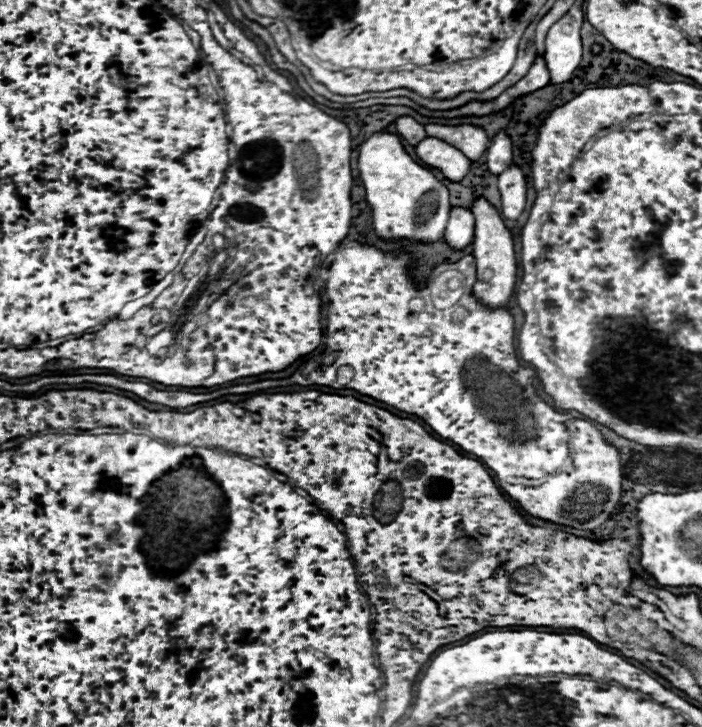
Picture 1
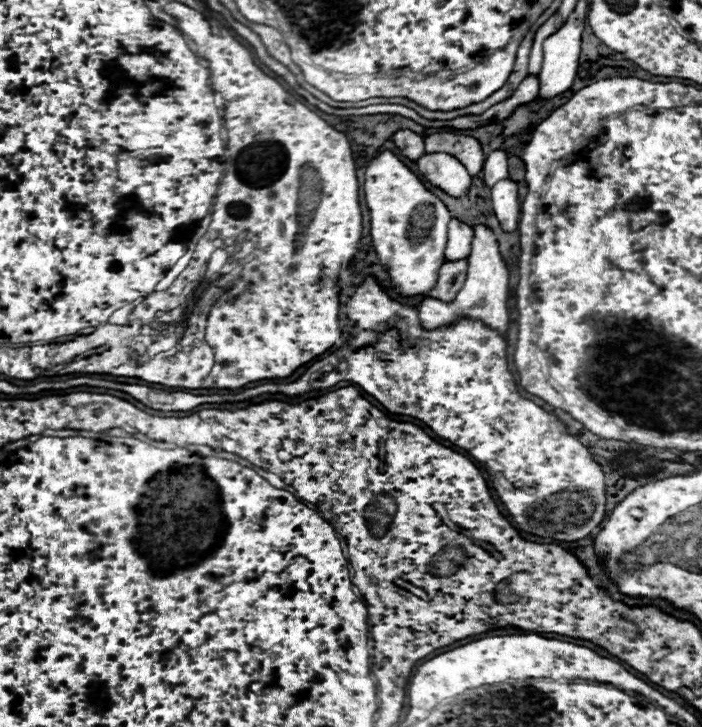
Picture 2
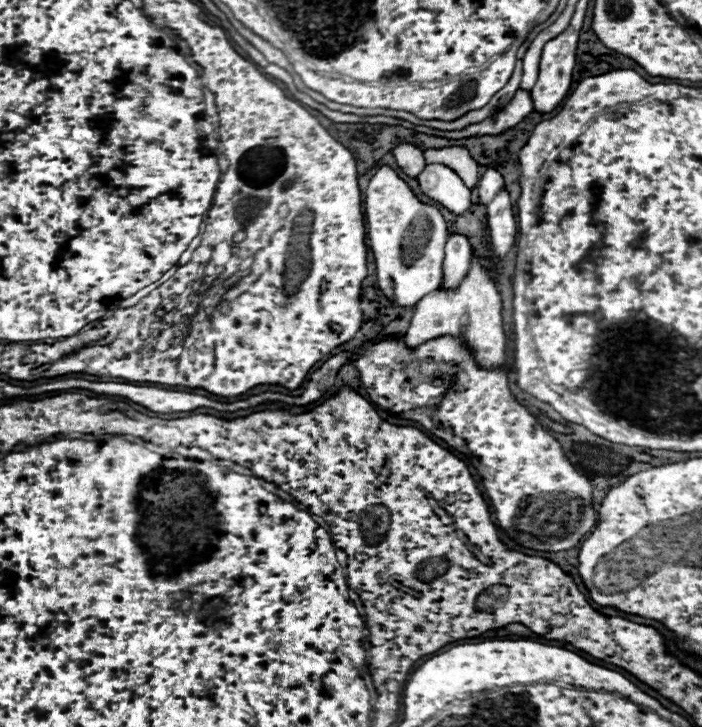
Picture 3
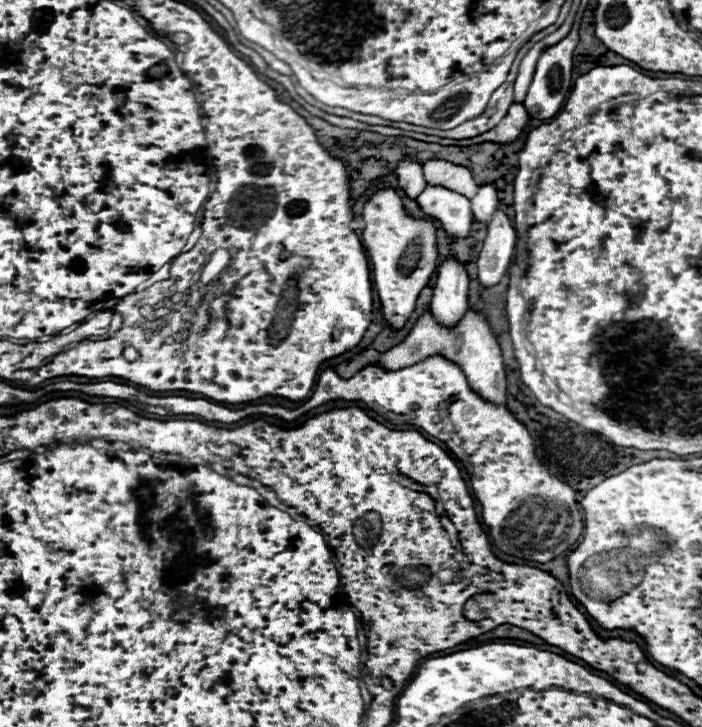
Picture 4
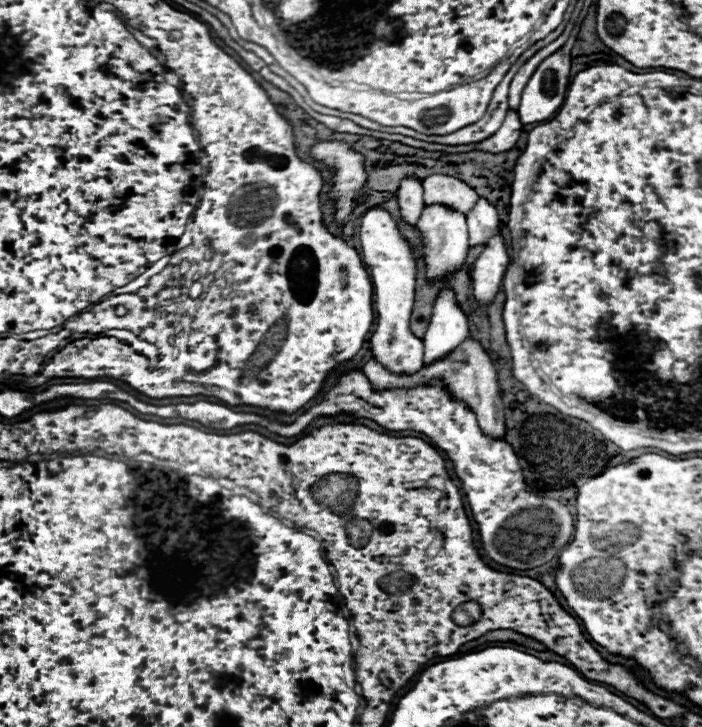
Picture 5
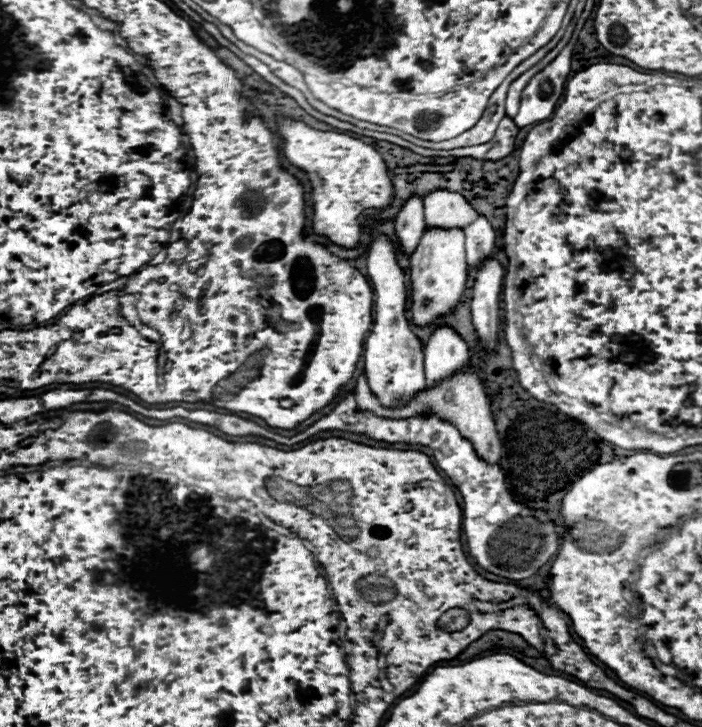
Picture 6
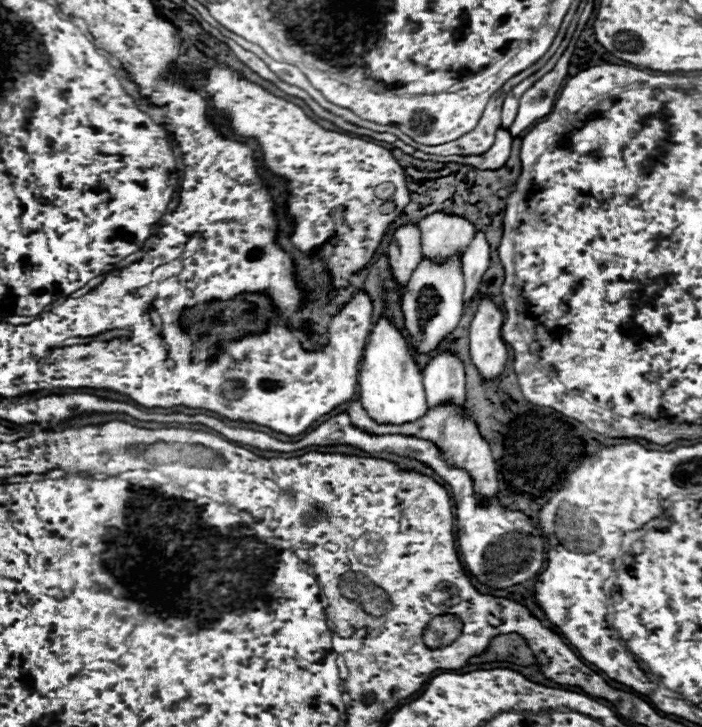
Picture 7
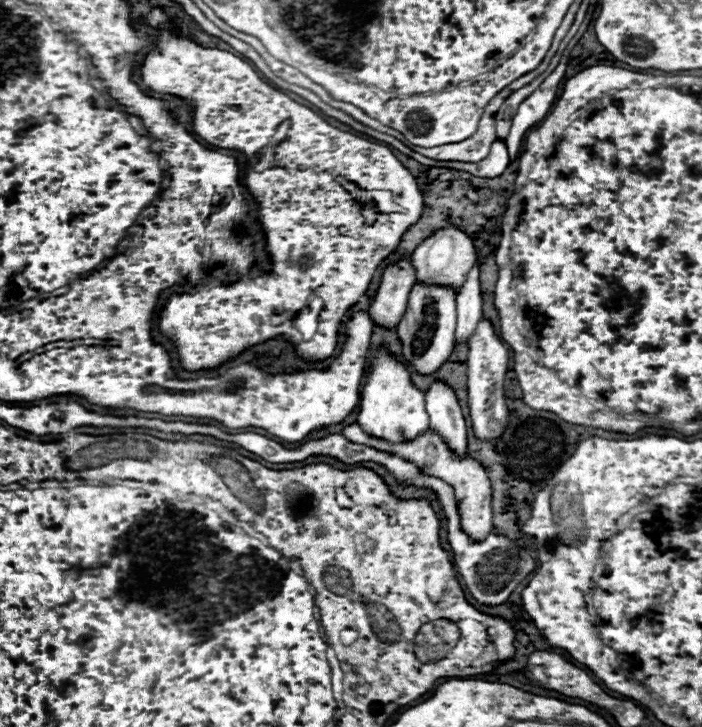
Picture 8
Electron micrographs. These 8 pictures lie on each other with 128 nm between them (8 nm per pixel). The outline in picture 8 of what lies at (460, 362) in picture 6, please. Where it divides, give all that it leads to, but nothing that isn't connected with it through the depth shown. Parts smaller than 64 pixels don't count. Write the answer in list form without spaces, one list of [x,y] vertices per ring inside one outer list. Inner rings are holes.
[[[436,382],[426,392],[426,410],[430,416],[430,430],[436,432],[450,452],[456,456],[466,454],[466,420],[462,416],[456,394],[444,384]]]

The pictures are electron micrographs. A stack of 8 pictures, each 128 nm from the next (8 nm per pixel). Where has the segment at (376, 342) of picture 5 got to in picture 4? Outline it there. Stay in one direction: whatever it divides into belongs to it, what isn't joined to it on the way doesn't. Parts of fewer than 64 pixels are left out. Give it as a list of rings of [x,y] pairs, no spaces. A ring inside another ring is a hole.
[[[378,184],[374,188],[372,198],[364,206],[362,218],[362,244],[368,258],[372,260],[372,276],[382,304],[382,314],[386,318],[386,324],[394,332],[400,332],[414,312],[420,290],[428,284],[430,274],[434,272],[438,256],[436,228],[430,220],[410,218],[402,208],[400,196],[392,188],[388,188],[388,184]]]

